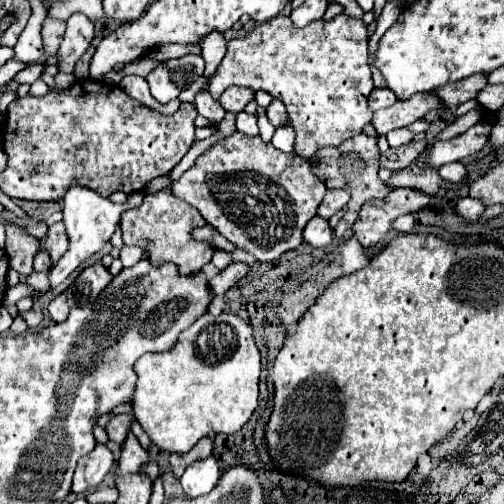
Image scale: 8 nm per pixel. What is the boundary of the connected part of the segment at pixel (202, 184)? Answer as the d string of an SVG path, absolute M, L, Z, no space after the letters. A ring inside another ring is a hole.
M234 132L198 156L194 166L172 184L172 194L194 206L208 224L212 224L238 248L252 254L258 262L274 262L284 252L296 250L302 244L304 226L312 220L312 216L316 216L316 210L326 194L326 186L320 178L316 178L316 174L312 174L310 162L300 158L296 152L286 154L274 148L272 142L262 142L260 136ZM268 204L274 204L274 212L268 210Z

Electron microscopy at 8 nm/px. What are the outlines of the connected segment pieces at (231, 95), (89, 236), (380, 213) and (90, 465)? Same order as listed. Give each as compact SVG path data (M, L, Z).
M230 86L228 90L224 90L224 94L220 96L220 104L224 110L230 112L242 112L244 106L254 100L254 90L244 90L240 86Z
M74 182L68 188L68 192L64 194L64 198L62 198L64 224L66 224L66 232L68 232L68 238L70 238L70 248L60 258L60 262L56 262L56 266L50 268L50 272L48 272L50 288L56 288L58 284L62 284L74 272L74 268L78 268L94 252L100 252L104 242L110 240L110 236L112 236L112 232L114 232L114 228L116 228L116 224L120 220L120 214L124 210L128 210L128 208L140 206L142 198L144 198L144 192L134 192L128 195L126 204L114 204L108 198L102 198L100 194L96 194L94 190L88 190L86 186L80 186L78 182Z
M392 188L386 198L372 200L362 206L354 224L354 234L362 246L374 246L392 228L392 222L402 214L412 214L426 208L434 196L412 188Z
M98 444L88 456L80 458L76 472L74 472L74 482L72 482L72 492L82 494L90 488L100 486L104 476L110 472L114 464L112 452L106 448L106 444Z

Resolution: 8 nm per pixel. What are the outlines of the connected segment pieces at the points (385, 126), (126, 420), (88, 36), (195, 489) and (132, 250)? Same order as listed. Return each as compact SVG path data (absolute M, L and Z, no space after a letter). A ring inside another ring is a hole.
M420 92L408 100L398 100L396 104L384 110L376 110L372 124L378 130L378 134L388 134L390 130L408 126L424 118L426 114L440 112L444 108L446 108L444 102L440 102L440 98L436 98L434 92Z
M118 414L118 416L112 416L112 418L110 418L110 424L108 424L108 428L106 428L110 440L122 444L124 438L128 436L128 432L130 432L134 420L136 420L136 418L134 418L132 414Z
M72 14L66 24L68 24L68 28L66 28L64 40L60 44L60 50L56 54L60 74L74 72L76 62L88 52L92 38L94 38L92 22L84 14Z
M210 454L204 460L192 462L184 470L184 474L180 478L180 484L182 484L182 488L184 488L184 492L186 492L188 498L196 498L196 496L208 494L216 486L218 478L220 478L220 464Z
M122 246L120 260L124 266L134 266L142 258L142 248L140 246Z

